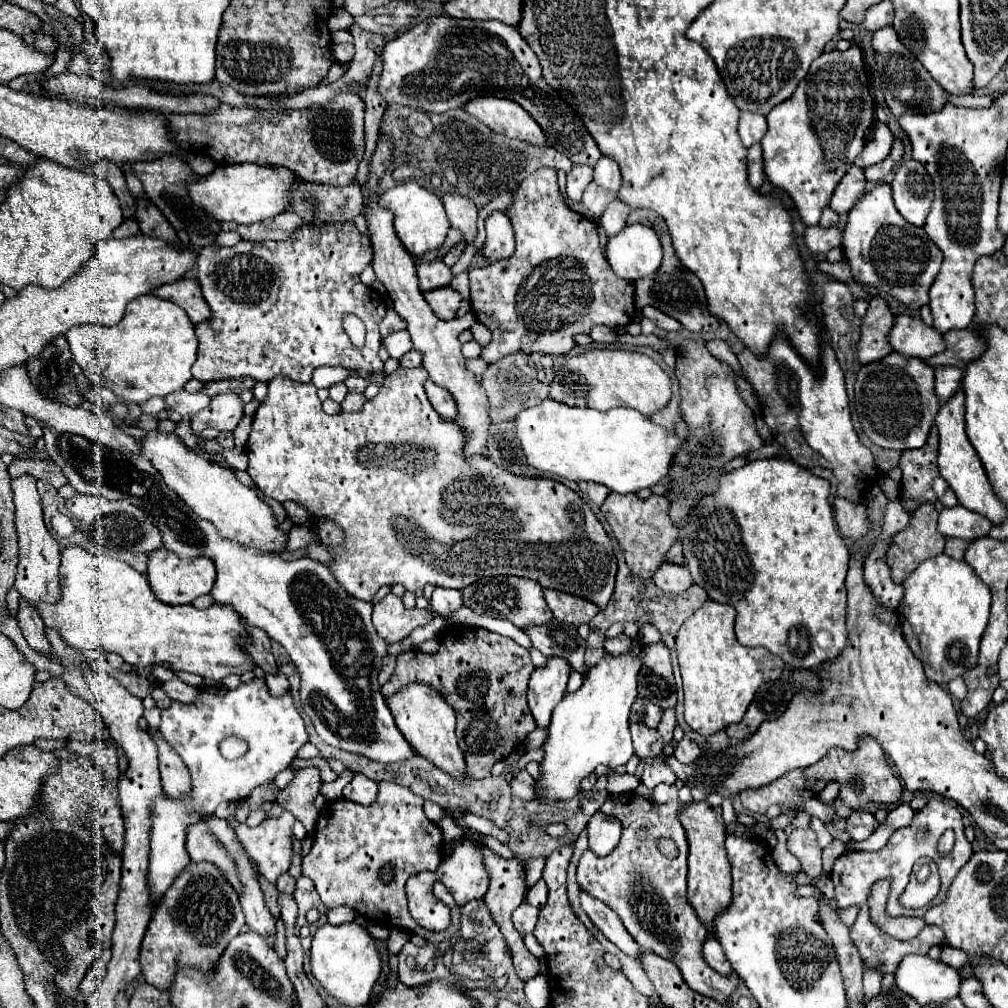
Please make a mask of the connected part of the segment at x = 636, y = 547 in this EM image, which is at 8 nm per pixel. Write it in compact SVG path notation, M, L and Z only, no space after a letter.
M610 493L600 507L604 513L614 539L618 541L628 567L632 573L640 579L650 579L652 571L664 561L666 551L672 547L672 543L678 539L678 529L672 525L668 517L668 501L660 495L650 495L648 499L640 499L636 493L630 495L618 495Z

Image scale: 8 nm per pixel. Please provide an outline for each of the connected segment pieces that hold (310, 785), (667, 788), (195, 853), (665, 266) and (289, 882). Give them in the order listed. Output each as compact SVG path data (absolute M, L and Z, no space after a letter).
M304 767L296 773L294 781L278 793L278 801L284 803L286 811L290 811L296 819L300 819L308 833L314 831L318 811L312 805L312 799L318 795L320 787L320 769L318 767Z
M660 783L656 789L654 789L654 801L656 803L668 803L668 801L676 801L678 799L678 787L676 785L666 785L666 783Z
M196 823L196 825L188 827L186 851L192 861L212 861L214 865L218 865L222 869L224 877L240 893L240 881L236 877L232 857L226 853L226 849L218 843L218 839L212 835L212 831L204 823Z
M638 209L638 211L632 211L630 217L628 217L628 223L644 223L648 227L652 227L660 241L662 241L662 247L664 247L664 261L662 261L662 267L658 269L658 273L654 277L644 277L642 281L636 281L636 307L642 309L646 305L654 305L658 307L662 313L678 319L688 331L692 333L706 333L706 331L716 331L720 321L718 317L714 317L708 309L708 301L706 301L706 295L704 295L704 287L700 283L700 279L690 271L686 269L680 259L676 257L674 253L674 247L672 247L672 237L668 233L668 227L666 223L654 213L654 211L646 211L646 209Z
M284 873L284 875L278 879L276 887L278 887L278 891L280 891L280 893L294 895L294 889L296 889L296 879L294 879L294 877L290 877L288 873Z

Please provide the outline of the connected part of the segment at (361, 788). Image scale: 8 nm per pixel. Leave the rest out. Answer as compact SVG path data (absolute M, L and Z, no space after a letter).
M354 773L352 781L344 787L342 795L346 799L350 799L350 801L356 801L356 803L362 803L362 805L370 805L374 801L374 797L376 797L376 791L378 791L376 781L368 779L362 773Z

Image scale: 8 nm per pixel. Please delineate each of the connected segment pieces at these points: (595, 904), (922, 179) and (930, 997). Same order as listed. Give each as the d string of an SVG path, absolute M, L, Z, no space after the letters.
M580 891L578 899L580 899L580 905L582 905L584 913L604 933L604 937L608 941L612 941L620 951L624 951L630 957L638 957L640 955L640 951L642 951L640 945L628 935L628 931L624 929L622 921L618 919L618 915L608 905L604 905L602 901L596 901L586 891Z
M904 161L892 181L892 197L900 215L918 227L924 225L926 215L930 211L930 203L934 199L932 181L926 173L924 165L918 161Z
M906 955L900 961L898 969L896 969L896 985L904 993L908 993L910 997L914 997L920 1005L926 1005L926 1003L942 1003L942 1001L958 995L960 975L950 965L946 965L942 961L934 961L928 955Z

